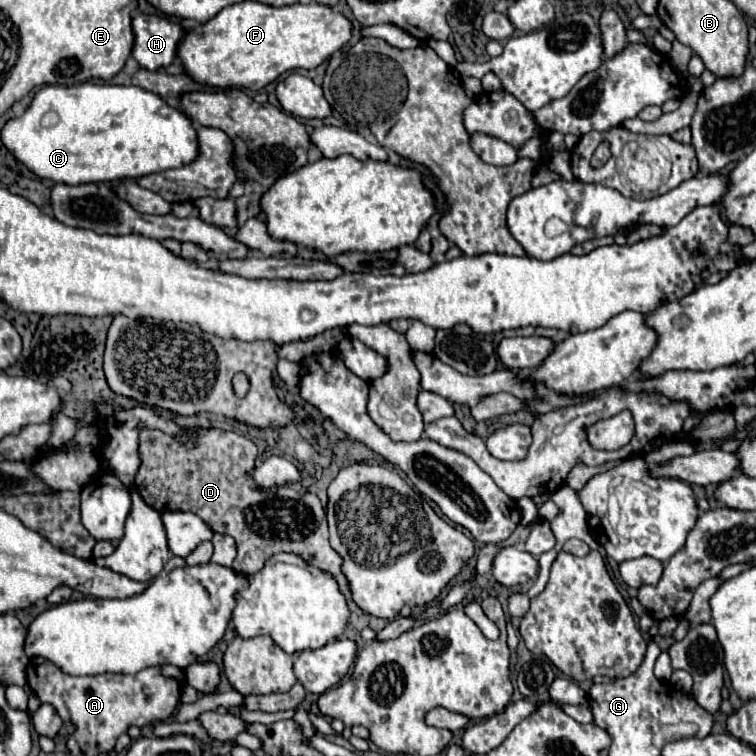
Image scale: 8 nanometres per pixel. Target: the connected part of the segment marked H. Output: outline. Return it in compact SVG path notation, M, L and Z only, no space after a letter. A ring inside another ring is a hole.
M137 13L133 17L133 57L141 67L157 71L169 67L177 59L179 41L185 37L185 29L161 15Z

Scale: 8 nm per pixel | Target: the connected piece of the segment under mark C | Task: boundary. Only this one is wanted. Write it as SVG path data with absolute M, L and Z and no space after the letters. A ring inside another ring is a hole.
M81 83L73 87L45 85L35 93L31 105L25 109L21 117L11 117L3 125L1 143L17 161L21 161L37 177L67 185L101 183L119 177L139 179L149 173L183 167L191 163L191 159L195 159L197 155L195 129L191 127L189 117L183 115L179 109L169 107L159 95L133 85L131 87L99 83ZM47 115L53 115L55 121L47 123L45 121Z

